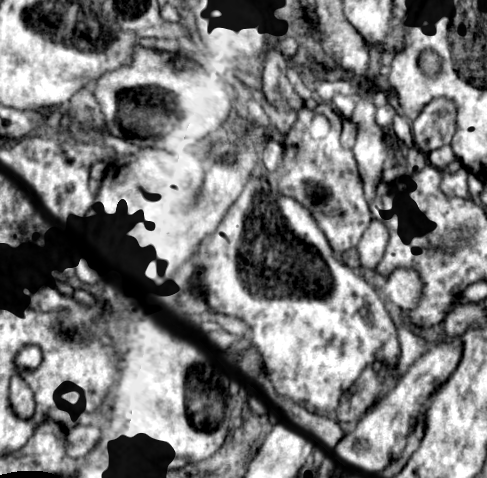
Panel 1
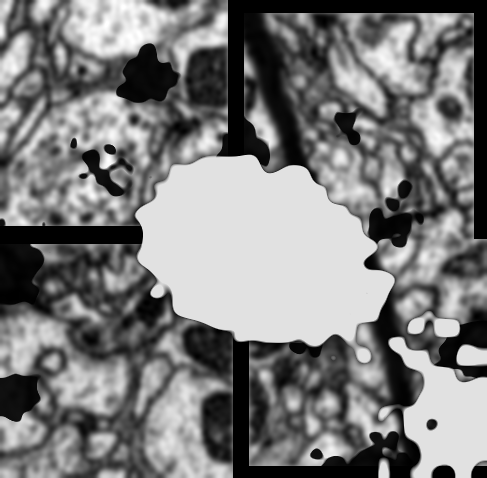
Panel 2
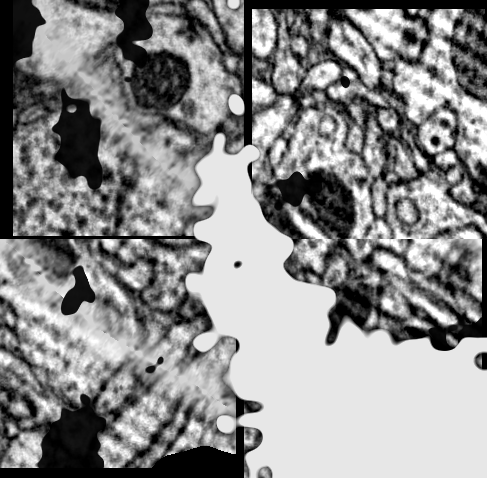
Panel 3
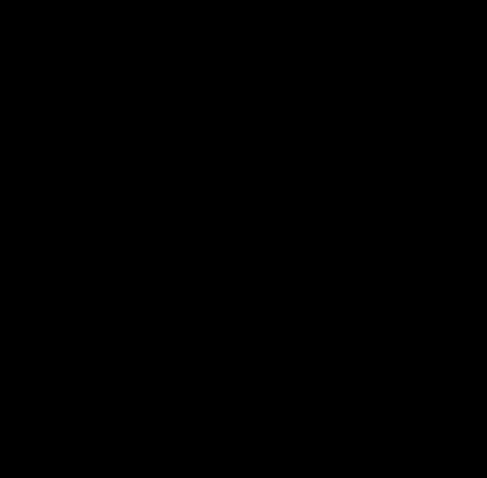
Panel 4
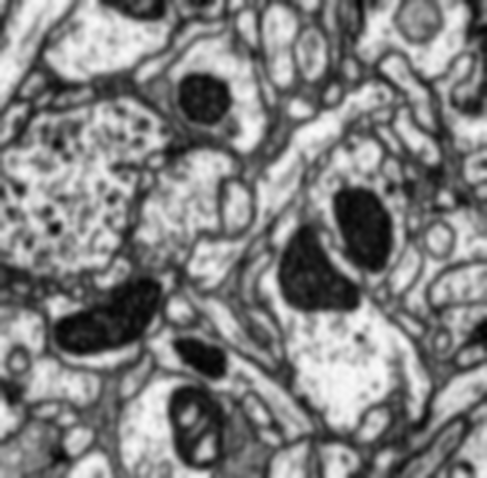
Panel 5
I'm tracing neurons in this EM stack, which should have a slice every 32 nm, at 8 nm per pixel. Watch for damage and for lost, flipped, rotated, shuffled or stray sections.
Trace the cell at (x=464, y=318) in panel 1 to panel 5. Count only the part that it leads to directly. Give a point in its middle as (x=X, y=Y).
(x=477, y=353)

